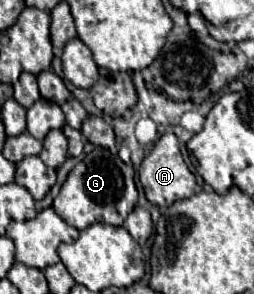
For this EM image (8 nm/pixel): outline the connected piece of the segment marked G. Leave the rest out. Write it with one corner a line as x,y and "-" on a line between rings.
95,148
69,172
59,196
53,200
55,212
77,230
83,230
93,222
121,226
135,206
137,188
133,166
125,164
119,156
109,154
105,148

